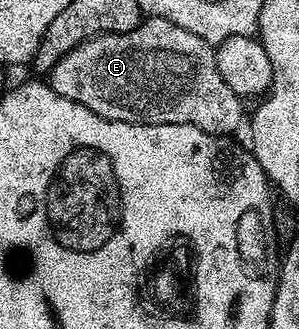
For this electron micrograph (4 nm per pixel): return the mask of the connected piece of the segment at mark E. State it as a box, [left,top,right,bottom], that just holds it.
[48,17,243,137]

